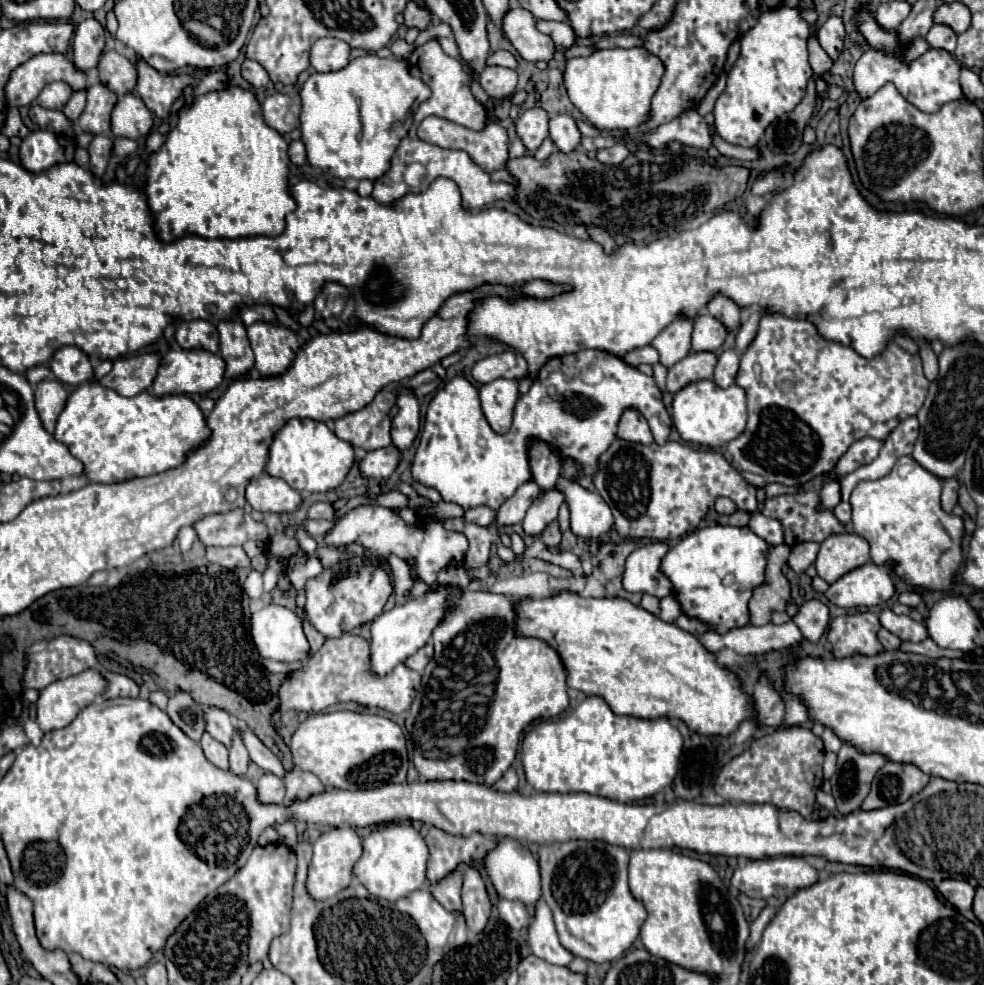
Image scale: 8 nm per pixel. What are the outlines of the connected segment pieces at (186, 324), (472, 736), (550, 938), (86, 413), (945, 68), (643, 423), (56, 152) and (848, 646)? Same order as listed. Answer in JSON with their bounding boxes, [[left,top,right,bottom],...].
[[175,320,219,352],[405,590,569,786],[529,900,575,966],[55,361,211,484],[853,48,965,114],[619,408,653,444],[19,130,75,172],[827,612,883,660]]

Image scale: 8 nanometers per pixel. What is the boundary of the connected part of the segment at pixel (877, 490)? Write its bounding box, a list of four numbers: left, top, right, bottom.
[853,456,963,594]

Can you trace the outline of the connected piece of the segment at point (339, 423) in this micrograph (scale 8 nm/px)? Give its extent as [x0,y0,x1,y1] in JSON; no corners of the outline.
[335,388,395,450]

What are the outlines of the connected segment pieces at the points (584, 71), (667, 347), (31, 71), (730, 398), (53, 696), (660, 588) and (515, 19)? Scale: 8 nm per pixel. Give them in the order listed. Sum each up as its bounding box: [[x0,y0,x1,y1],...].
[[565,48,665,130],[651,314,693,368],[5,54,87,106],[673,380,747,448],[37,670,105,732],[623,542,671,598],[501,2,555,62]]

